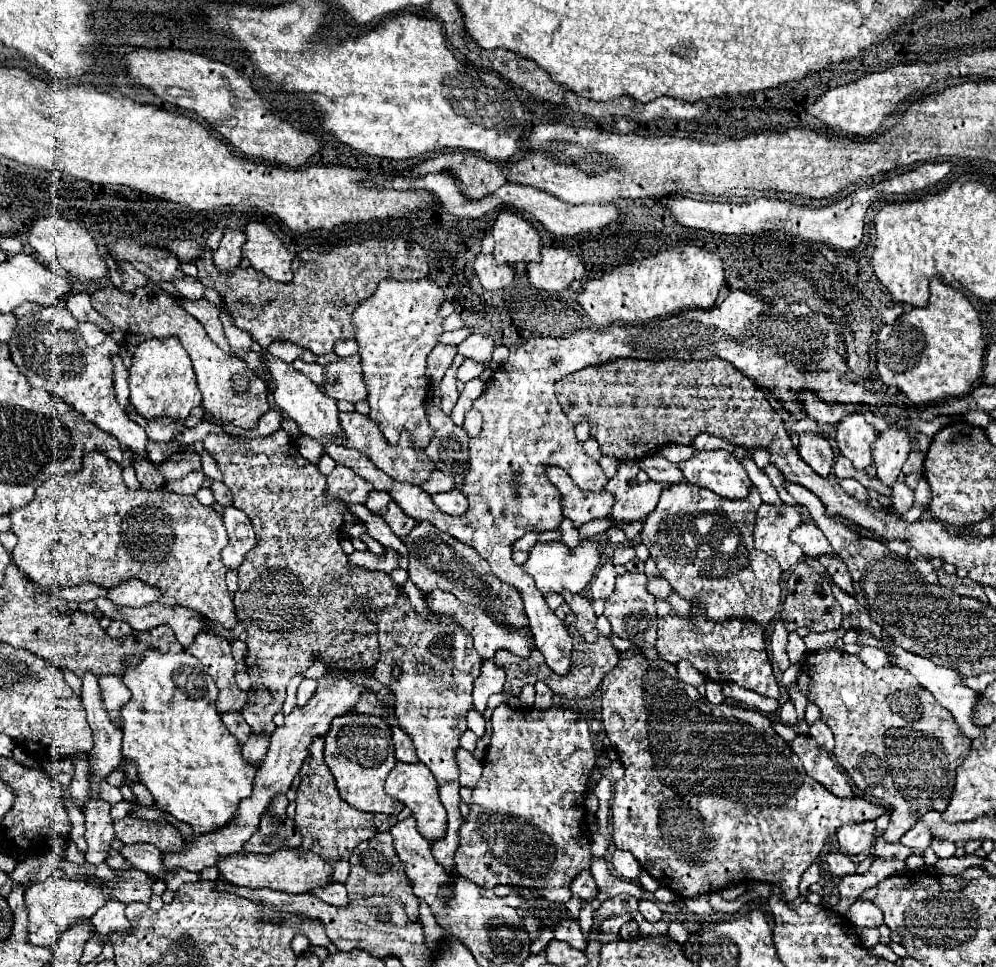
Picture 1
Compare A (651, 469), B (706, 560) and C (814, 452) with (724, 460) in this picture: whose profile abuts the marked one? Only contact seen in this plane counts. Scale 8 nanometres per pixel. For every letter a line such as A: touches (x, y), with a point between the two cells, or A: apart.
A: touches (682, 471)
B: touches (716, 493)
C: apart

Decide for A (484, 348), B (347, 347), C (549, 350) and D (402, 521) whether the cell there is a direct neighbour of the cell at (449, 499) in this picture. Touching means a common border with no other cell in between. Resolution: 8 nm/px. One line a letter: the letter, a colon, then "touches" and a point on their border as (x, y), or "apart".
A: apart
B: apart
C: touches (453, 514)
D: apart

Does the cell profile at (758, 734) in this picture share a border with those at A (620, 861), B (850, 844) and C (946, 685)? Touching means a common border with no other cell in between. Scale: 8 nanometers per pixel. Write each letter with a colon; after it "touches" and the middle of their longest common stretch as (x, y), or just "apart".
A: touches (633, 855)
B: touches (854, 823)
C: apart

